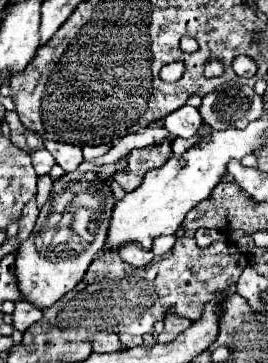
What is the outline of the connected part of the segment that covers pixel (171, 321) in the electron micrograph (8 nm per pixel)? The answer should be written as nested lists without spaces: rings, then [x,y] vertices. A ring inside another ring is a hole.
[[[167,316],[165,318],[165,330],[157,336],[159,338],[159,342],[161,344],[169,344],[169,342],[173,342],[173,338],[177,336],[177,334],[181,334],[185,328],[189,328],[191,326],[191,322],[189,320],[181,320],[179,316]]]

